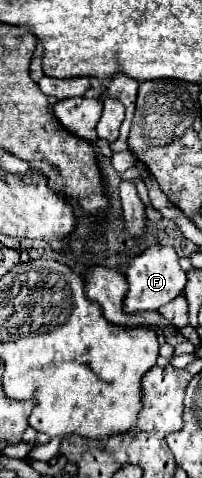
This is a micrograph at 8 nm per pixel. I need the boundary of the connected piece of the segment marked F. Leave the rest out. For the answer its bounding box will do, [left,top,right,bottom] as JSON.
[122,245,186,313]

